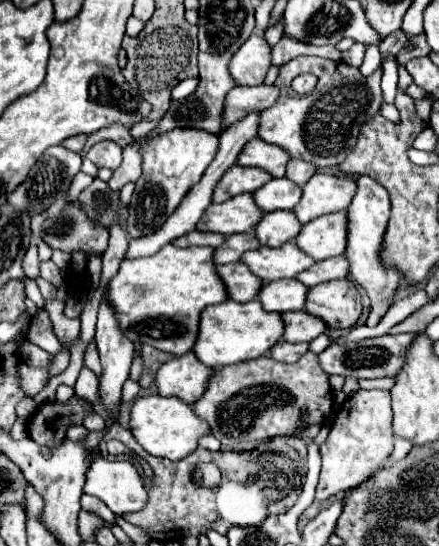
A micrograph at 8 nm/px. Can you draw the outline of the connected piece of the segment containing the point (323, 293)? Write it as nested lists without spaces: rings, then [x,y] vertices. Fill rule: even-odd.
[[[330,280],[310,288],[306,296],[306,310],[314,316],[320,316],[330,328],[352,328],[362,314],[362,300],[350,280]]]

